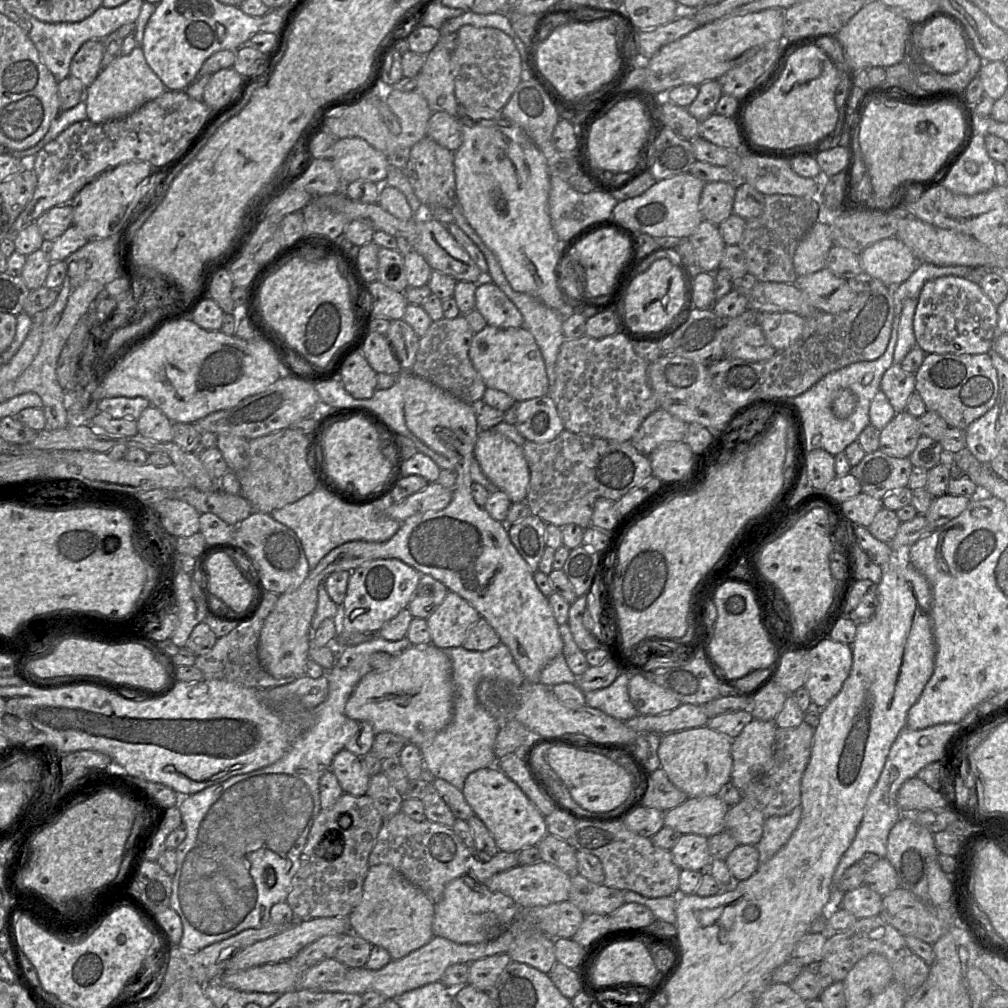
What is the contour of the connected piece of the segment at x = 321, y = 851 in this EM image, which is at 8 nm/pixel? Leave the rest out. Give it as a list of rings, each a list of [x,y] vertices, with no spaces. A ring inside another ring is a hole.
[[[343,793],[329,808],[322,809],[308,834],[300,855],[300,867],[292,878],[286,902],[294,918],[308,921],[314,918],[348,916],[358,905],[368,864],[383,817],[367,794],[353,796]]]

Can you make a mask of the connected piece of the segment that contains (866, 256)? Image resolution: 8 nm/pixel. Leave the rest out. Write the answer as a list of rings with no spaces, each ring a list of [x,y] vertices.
[[[897,237],[877,241],[859,254],[863,272],[888,287],[905,282],[919,264],[912,250]]]

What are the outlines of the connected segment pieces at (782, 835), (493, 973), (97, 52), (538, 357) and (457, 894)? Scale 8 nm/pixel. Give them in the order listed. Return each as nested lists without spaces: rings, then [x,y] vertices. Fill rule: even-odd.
[[[798,806],[788,815],[766,818],[762,837],[756,844],[760,864],[772,858],[788,842],[800,822],[801,813],[801,806]]]
[[[507,953],[495,954],[478,959],[469,964],[468,984],[480,991],[487,992],[512,961]]]
[[[102,40],[85,42],[70,63],[70,75],[78,78],[84,87],[89,87],[102,69],[104,45]]]
[[[486,325],[473,334],[470,360],[486,387],[503,391],[516,402],[548,395],[544,359],[533,335],[525,327],[496,328]]]
[[[468,875],[450,881],[442,899],[435,904],[432,931],[459,944],[477,944],[493,940],[506,931],[518,917],[521,908],[509,896],[491,891],[485,884]]]

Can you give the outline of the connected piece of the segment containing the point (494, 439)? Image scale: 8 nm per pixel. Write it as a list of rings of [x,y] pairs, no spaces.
[[[480,429],[473,455],[485,476],[498,489],[505,492],[512,503],[526,500],[530,471],[521,446],[499,432],[491,429]]]

